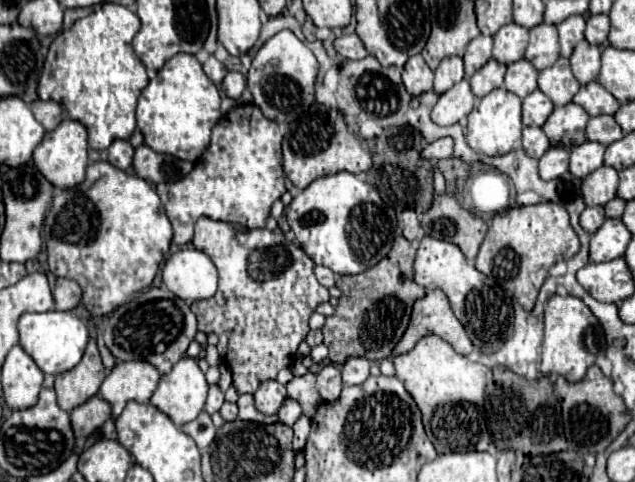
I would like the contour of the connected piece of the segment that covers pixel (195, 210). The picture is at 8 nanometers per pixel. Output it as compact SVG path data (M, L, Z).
M237 105L229 111L213 129L211 143L197 159L195 169L181 183L157 185L157 195L173 225L173 243L179 247L191 243L193 225L203 215L247 229L265 227L273 201L285 191L281 139L279 125L265 119L259 107Z

